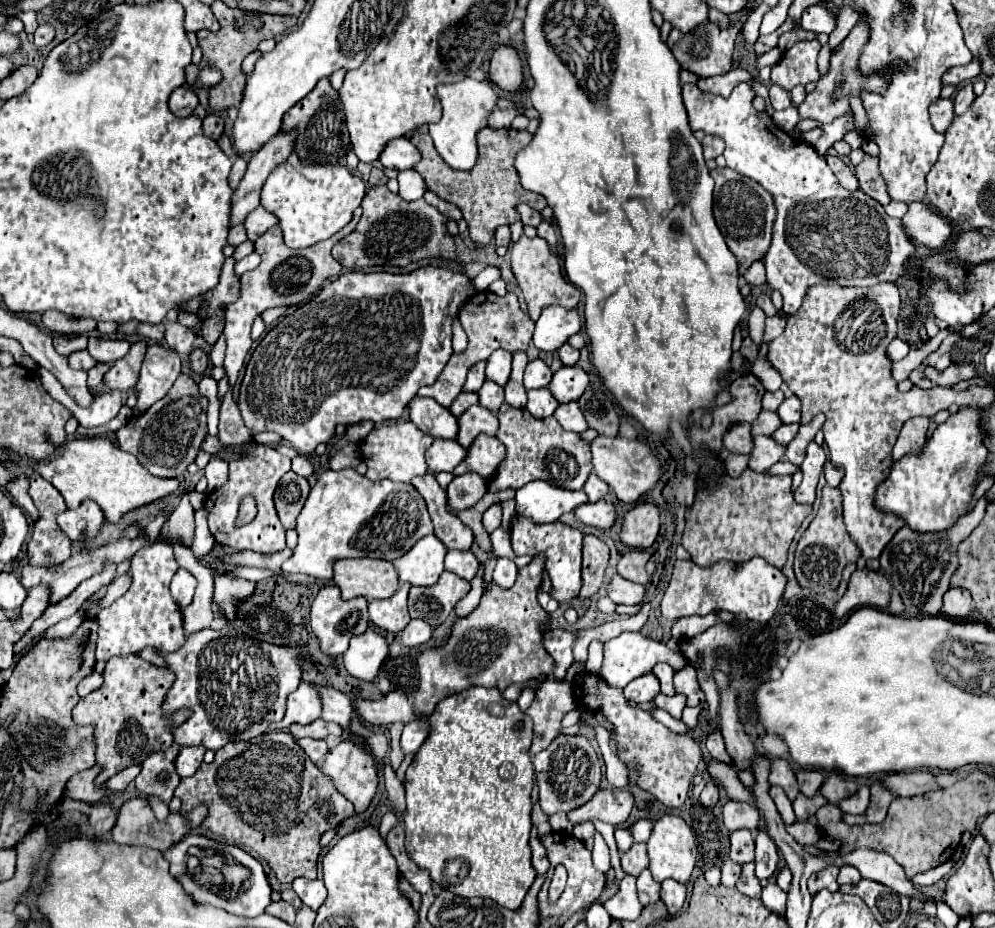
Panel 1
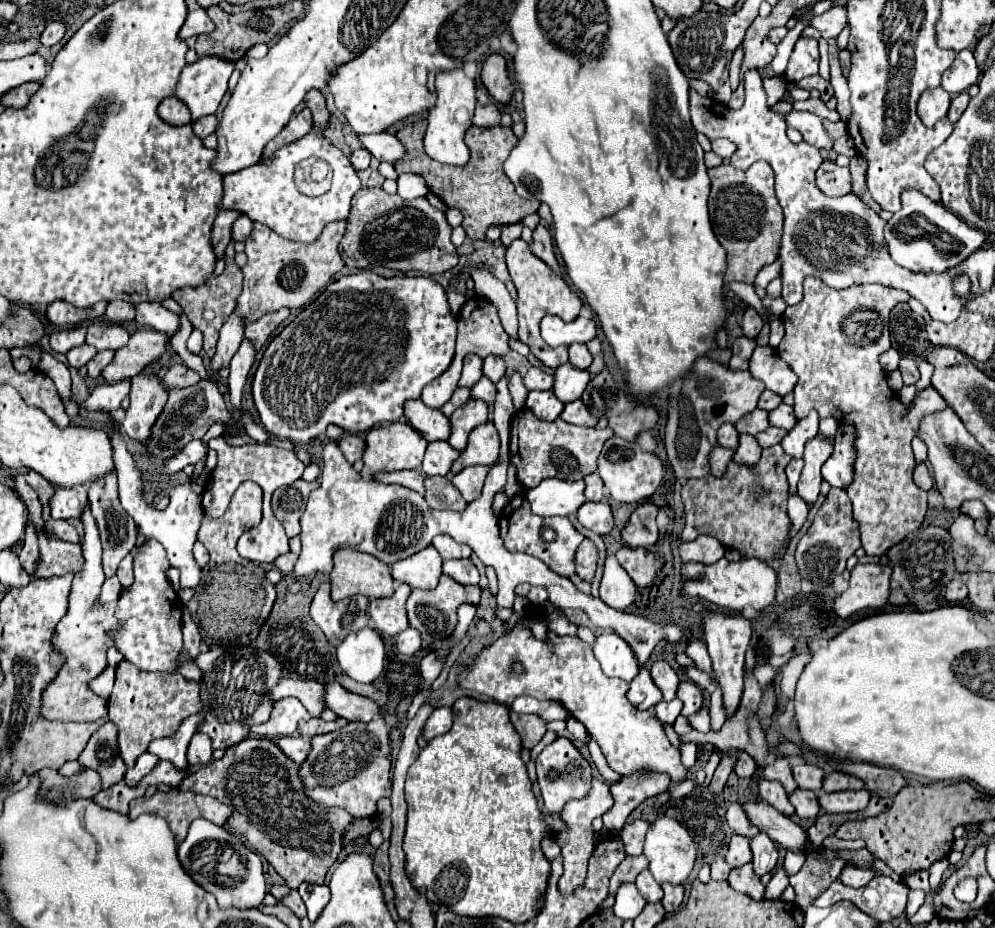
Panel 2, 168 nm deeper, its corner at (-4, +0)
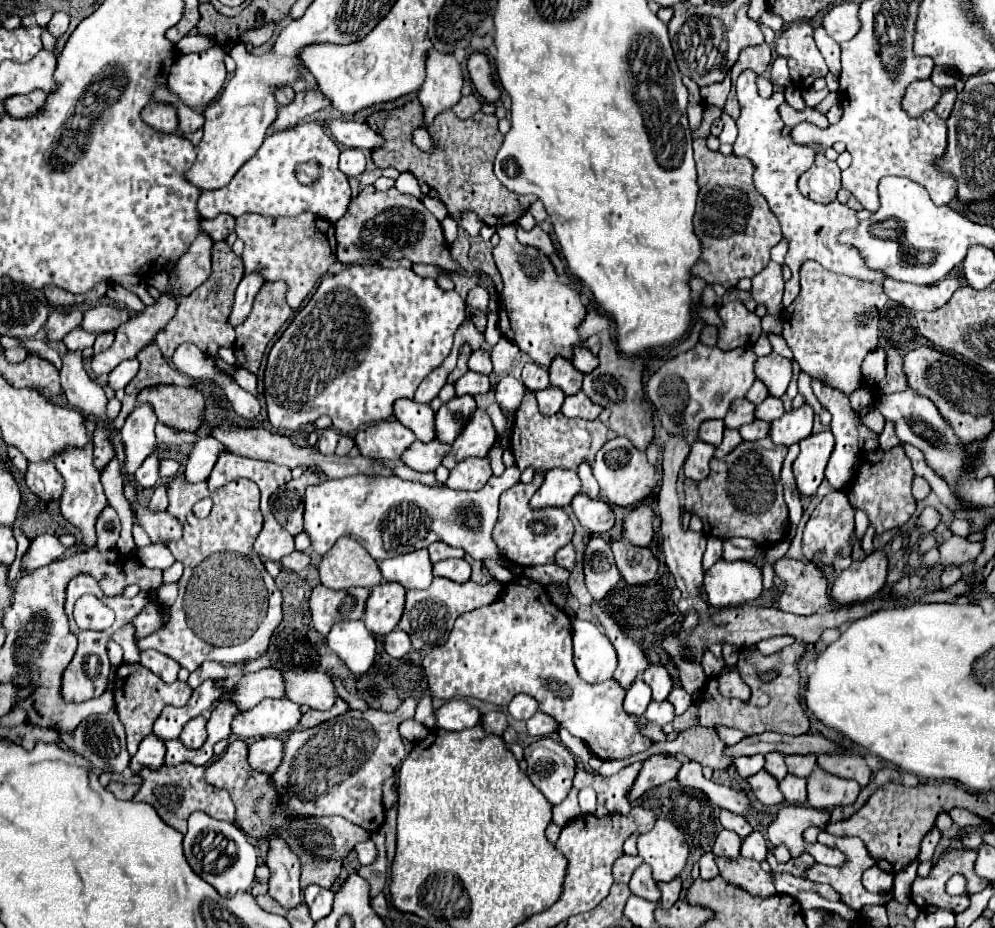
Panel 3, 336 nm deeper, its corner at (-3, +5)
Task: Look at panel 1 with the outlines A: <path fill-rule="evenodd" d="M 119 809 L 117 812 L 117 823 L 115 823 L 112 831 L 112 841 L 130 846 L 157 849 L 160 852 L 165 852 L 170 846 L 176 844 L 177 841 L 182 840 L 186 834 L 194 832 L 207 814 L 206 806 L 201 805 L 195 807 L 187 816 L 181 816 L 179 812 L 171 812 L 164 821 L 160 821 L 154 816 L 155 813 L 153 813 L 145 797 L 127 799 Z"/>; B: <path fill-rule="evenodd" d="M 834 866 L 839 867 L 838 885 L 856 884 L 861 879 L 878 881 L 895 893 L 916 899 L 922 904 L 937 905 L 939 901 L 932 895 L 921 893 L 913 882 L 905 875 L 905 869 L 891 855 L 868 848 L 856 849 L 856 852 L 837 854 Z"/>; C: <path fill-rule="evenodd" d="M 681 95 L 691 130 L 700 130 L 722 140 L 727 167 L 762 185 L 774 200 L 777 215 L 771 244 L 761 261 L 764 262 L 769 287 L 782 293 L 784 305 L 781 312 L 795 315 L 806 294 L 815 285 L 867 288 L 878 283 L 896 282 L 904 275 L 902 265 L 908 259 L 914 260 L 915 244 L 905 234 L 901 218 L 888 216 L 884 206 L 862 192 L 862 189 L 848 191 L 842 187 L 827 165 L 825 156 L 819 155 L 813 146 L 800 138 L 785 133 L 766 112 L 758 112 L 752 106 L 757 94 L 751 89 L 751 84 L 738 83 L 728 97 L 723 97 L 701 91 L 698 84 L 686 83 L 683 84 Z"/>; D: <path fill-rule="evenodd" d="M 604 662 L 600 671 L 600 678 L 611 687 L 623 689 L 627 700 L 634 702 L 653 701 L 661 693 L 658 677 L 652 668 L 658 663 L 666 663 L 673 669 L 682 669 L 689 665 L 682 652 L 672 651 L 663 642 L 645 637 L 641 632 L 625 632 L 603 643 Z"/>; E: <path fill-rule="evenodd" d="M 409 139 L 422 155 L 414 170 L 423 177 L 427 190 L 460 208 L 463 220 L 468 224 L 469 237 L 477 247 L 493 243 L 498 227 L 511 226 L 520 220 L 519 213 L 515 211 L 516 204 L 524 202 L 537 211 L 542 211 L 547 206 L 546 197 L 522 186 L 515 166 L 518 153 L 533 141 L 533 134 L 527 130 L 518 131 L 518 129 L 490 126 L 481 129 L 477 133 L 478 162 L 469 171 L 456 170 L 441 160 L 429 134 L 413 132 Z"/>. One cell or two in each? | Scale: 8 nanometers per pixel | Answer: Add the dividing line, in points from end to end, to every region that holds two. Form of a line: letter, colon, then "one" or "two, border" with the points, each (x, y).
A: one
B: two, border (839, 868), (843, 864), (851, 864), (863, 878)
C: one
D: two, border (651, 672), (645, 672), (634, 678), (623, 690)
E: one

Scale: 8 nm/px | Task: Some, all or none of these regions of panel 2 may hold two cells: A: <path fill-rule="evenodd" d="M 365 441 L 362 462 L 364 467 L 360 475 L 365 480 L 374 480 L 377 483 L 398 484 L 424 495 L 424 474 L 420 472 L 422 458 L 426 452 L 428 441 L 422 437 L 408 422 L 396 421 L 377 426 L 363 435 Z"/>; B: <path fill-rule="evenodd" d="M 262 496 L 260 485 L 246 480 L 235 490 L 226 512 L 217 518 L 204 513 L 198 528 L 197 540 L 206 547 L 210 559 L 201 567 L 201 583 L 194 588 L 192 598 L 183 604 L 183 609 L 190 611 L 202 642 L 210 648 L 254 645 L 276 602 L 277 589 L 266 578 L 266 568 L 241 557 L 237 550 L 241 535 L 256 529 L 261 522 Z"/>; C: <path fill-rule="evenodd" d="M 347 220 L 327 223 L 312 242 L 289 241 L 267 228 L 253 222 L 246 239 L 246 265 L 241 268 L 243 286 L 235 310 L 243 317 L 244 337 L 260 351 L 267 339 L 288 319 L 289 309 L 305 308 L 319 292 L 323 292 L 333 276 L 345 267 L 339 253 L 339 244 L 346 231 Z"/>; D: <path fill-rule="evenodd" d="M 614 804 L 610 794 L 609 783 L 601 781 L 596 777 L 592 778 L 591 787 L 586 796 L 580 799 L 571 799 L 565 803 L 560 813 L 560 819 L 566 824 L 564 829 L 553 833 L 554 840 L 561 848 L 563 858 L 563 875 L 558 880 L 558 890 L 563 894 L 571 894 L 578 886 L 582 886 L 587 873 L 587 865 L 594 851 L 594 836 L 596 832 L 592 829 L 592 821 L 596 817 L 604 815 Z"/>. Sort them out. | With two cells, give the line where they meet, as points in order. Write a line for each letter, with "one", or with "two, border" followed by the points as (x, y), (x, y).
A: two, border (419, 471), (417, 469), (378, 470), (372, 475), (373, 479)
B: one
C: two, border (288, 310), (285, 307), (271, 310), (245, 326)
D: one

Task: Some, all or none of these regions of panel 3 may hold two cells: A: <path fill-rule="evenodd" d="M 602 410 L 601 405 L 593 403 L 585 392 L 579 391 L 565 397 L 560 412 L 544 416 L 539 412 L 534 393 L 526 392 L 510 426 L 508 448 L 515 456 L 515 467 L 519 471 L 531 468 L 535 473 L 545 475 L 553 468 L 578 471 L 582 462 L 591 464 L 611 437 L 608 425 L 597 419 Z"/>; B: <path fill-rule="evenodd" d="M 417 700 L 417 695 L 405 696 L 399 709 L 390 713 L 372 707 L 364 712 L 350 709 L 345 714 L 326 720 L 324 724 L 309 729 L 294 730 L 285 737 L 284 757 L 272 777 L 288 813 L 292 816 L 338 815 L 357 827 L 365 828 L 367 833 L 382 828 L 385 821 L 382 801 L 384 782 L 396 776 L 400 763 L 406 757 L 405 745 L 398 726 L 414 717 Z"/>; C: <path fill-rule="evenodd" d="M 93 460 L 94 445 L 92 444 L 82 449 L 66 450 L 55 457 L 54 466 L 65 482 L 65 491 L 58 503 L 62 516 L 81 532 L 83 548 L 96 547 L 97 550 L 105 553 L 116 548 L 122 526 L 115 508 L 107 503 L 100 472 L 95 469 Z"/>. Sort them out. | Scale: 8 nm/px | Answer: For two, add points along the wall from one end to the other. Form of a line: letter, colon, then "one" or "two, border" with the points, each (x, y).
A: two, border (560, 411), (569, 417), (580, 417), (586, 420), (596, 419)
B: one
C: two, border (107, 503), (98, 514), (94, 525), (96, 546)

